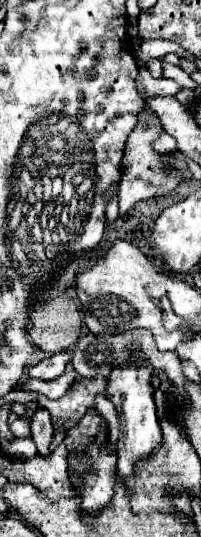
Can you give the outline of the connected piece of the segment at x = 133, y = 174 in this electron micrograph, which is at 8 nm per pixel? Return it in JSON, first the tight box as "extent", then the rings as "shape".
{"extent":[119,107,181,215],"shape":[[[143,107],[143,111],[139,113],[139,121],[133,129],[133,133],[129,135],[127,143],[125,143],[125,155],[123,155],[123,177],[119,183],[119,211],[121,215],[125,215],[135,203],[151,199],[151,197],[159,197],[159,195],[169,195],[173,189],[179,187],[181,177],[177,177],[177,173],[165,173],[165,165],[161,165],[161,157],[165,157],[163,153],[157,153],[153,149],[153,141],[157,141],[163,133],[163,127],[157,119],[157,115],[153,111],[149,111],[149,107]]]}

